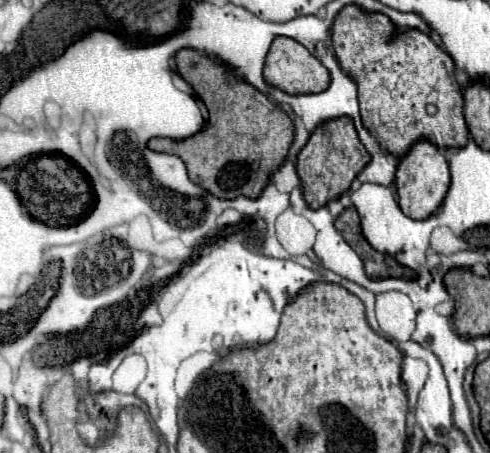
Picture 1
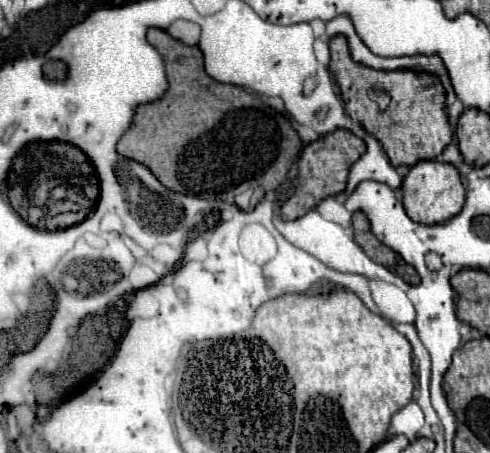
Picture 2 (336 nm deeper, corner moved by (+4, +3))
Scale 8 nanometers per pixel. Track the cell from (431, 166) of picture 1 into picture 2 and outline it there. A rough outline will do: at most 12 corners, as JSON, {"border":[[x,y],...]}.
{"border":[[419,161],[403,179],[403,207],[427,225],[465,201],[457,169]]}

